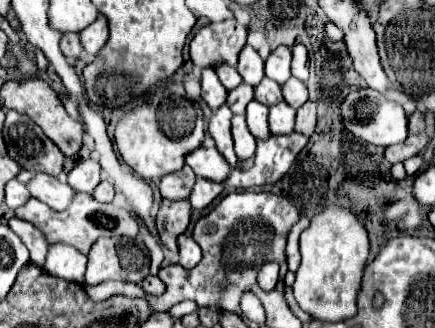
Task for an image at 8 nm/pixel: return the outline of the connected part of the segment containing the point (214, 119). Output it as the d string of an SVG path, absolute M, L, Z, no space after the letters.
M223 104L219 110L213 112L209 120L209 132L217 144L217 150L225 156L229 166L237 166L237 156L233 152L233 138L231 138L231 110L227 104Z

